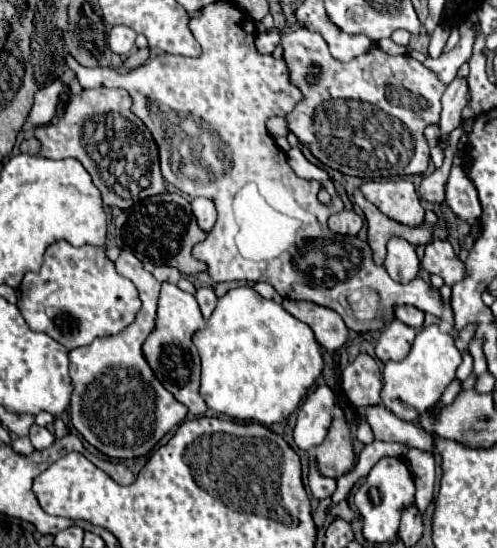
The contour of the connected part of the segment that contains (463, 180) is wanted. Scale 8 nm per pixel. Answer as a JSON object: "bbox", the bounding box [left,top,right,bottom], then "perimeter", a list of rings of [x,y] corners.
{"bbox":[445,155,481,225],"perimeter":[[[455,155],[453,167],[451,167],[451,173],[447,179],[445,201],[457,217],[467,221],[469,225],[475,225],[481,215],[481,205],[475,195],[475,187],[471,187],[471,183],[467,183],[467,177],[463,175],[463,169],[461,169],[463,163],[465,163],[465,159],[459,159]]]}

